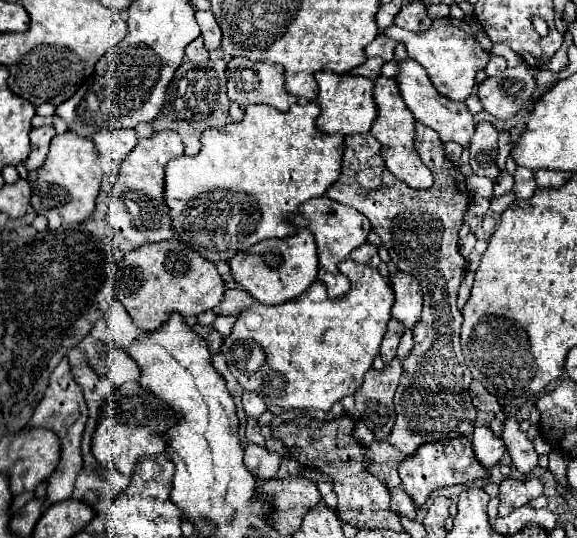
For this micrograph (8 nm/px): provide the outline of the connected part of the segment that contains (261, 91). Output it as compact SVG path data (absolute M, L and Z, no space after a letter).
M232 58L226 66L226 76L228 76L228 98L230 98L230 118L232 122L240 122L244 118L244 108L248 104L268 104L268 106L274 106L282 112L288 112L292 104L298 102L296 96L288 94L284 90L284 86L272 86L272 80L274 80L274 74L276 74L276 68L280 70L280 76L282 76L282 66L278 64L264 64L264 62L250 62L248 58Z

